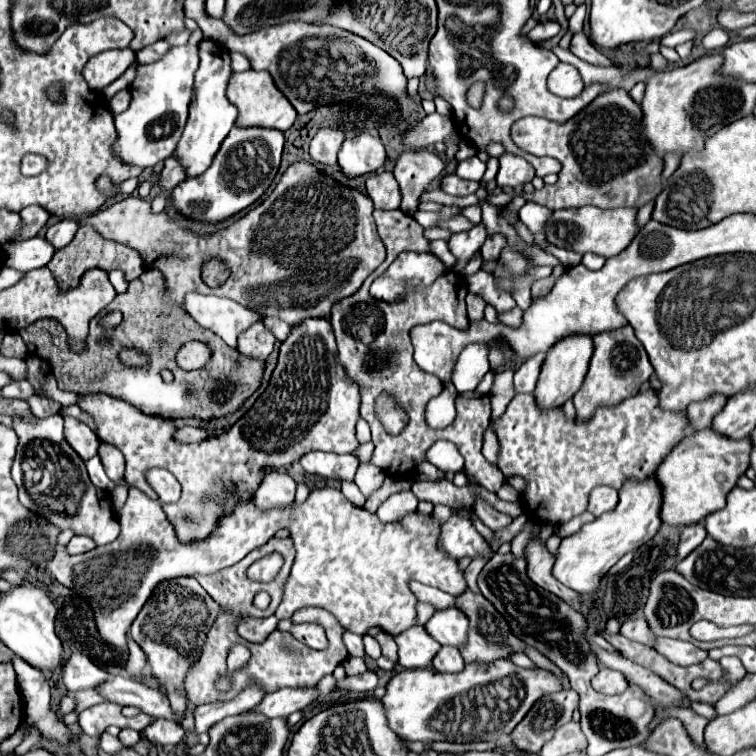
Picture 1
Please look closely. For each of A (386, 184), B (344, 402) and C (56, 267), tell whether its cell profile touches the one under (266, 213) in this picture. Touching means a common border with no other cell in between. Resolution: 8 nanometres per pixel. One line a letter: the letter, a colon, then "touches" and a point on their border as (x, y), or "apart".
A: touches (370, 199)
B: touches (309, 317)
C: touches (117, 242)

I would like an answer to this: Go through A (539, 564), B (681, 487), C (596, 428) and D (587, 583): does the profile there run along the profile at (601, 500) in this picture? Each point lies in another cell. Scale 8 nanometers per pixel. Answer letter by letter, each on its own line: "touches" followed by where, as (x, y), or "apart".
A: apart
B: apart
C: touches (594, 488)
D: touches (613, 509)

